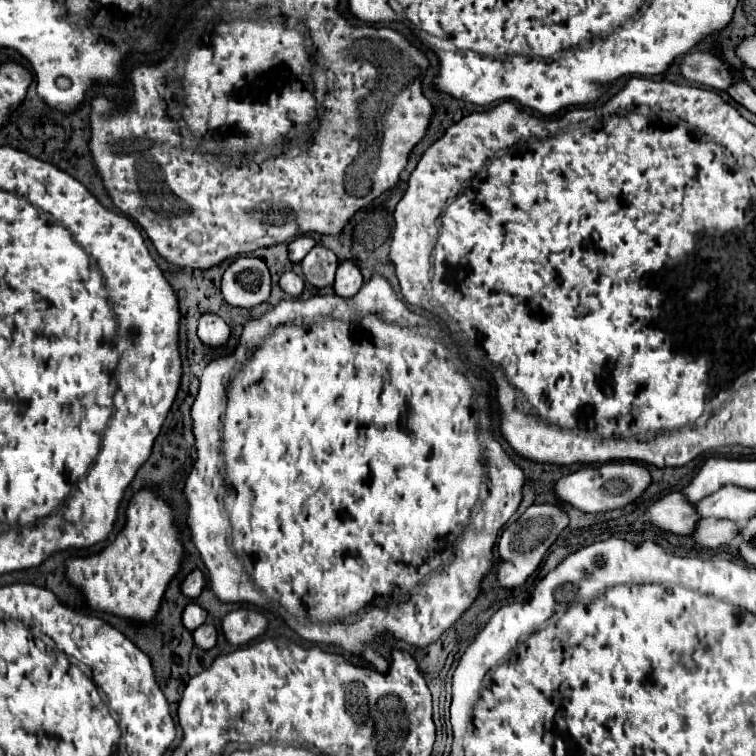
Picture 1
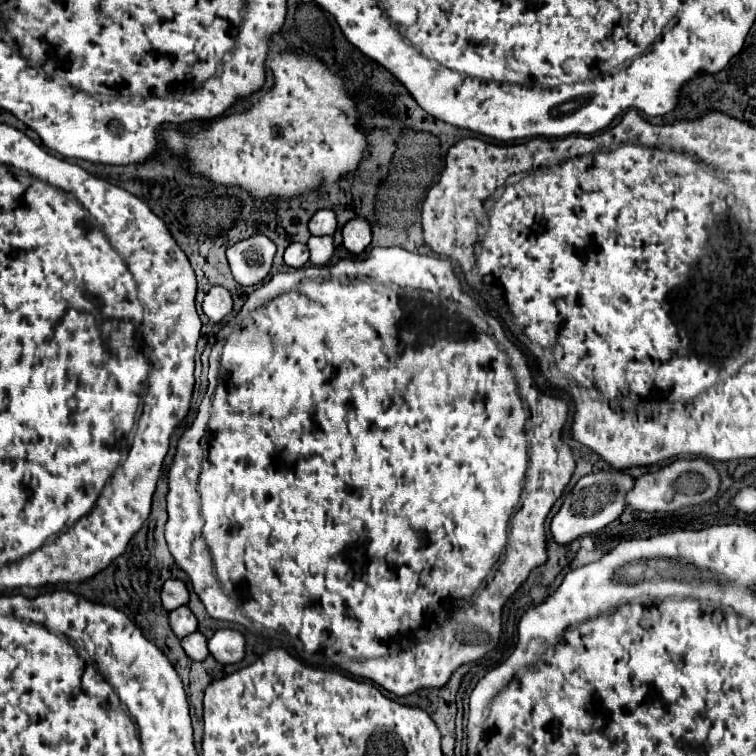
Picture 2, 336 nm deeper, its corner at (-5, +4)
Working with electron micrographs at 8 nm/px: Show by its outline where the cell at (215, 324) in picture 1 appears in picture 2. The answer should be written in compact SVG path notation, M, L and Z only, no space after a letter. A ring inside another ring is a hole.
M213 286L213 288L207 292L205 300L203 300L203 312L205 312L205 316L207 316L213 324L217 324L217 322L223 320L231 310L233 310L233 300L231 300L229 290L223 288L223 286Z

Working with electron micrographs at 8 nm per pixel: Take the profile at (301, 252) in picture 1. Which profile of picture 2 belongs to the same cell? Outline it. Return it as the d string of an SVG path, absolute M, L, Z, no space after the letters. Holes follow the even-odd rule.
M319 210L309 222L309 232L313 236L331 236L335 228L337 228L337 218L333 210Z

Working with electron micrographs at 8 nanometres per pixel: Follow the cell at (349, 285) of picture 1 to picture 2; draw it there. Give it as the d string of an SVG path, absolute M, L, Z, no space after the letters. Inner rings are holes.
M355 216L343 226L343 246L351 254L361 254L371 242L371 224L369 220Z

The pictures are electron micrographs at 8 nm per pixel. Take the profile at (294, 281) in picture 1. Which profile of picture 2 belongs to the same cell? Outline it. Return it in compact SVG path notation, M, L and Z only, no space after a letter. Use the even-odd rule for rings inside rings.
M293 242L287 246L285 250L285 264L293 266L293 268L301 268L309 262L309 248L307 244L301 242Z

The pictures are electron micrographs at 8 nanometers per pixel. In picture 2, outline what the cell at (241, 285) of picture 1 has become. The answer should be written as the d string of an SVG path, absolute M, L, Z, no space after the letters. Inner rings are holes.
M263 234L249 236L227 250L227 260L233 272L233 278L241 286L259 284L271 270L273 256L277 246Z

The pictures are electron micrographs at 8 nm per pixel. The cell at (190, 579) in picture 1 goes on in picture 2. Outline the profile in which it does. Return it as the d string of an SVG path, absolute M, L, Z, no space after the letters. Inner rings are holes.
M167 580L163 584L161 604L163 604L163 608L167 608L167 612L171 612L179 606L185 606L187 602L189 602L189 592L181 580Z

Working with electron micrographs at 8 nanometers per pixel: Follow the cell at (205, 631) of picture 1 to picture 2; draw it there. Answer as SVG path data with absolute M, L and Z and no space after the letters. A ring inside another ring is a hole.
M193 632L189 634L187 638L181 640L181 646L185 650L185 654L195 660L195 662L201 662L209 656L209 650L207 650L207 638L201 634L201 632Z

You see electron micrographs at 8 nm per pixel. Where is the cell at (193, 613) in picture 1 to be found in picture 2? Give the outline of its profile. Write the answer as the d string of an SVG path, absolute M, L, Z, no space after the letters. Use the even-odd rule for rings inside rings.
M187 606L169 612L169 624L177 638L185 638L197 630L197 618L193 616L193 612Z

